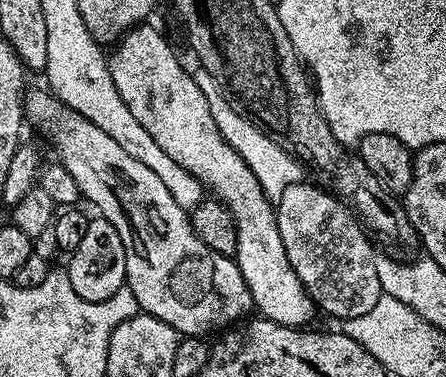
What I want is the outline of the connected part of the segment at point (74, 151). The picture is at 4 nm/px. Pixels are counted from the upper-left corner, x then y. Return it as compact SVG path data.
M33 88L26 92L25 109L33 109L33 117L26 122L45 133L57 153L58 164L67 168L75 178L82 198L96 205L96 212L107 219L123 241L127 267L125 268L126 288L135 295L138 308L152 317L162 319L180 336L206 336L208 332L222 330L252 312L251 291L238 269L234 258L221 255L207 247L194 231L190 214L180 201L171 196L163 179L152 164L145 164L128 155L115 139L111 139L102 128L96 127L79 112L62 104L49 90Z

